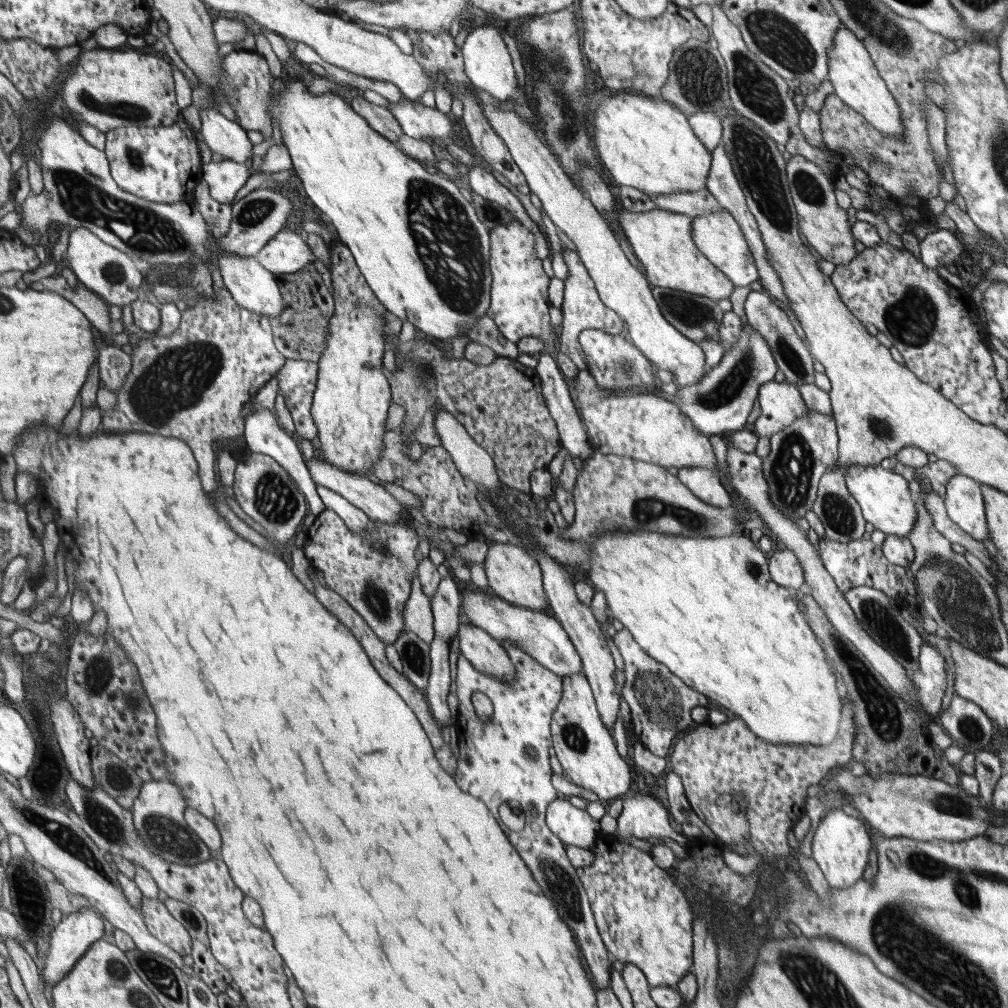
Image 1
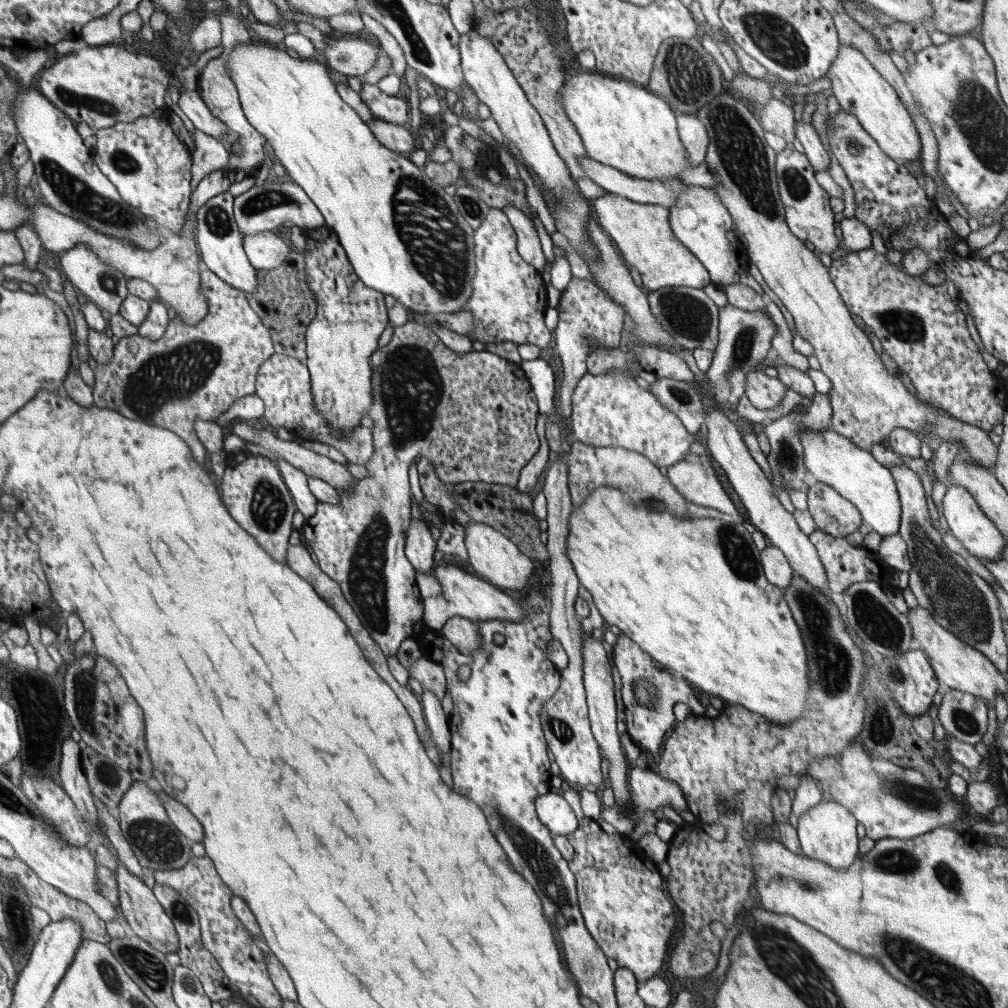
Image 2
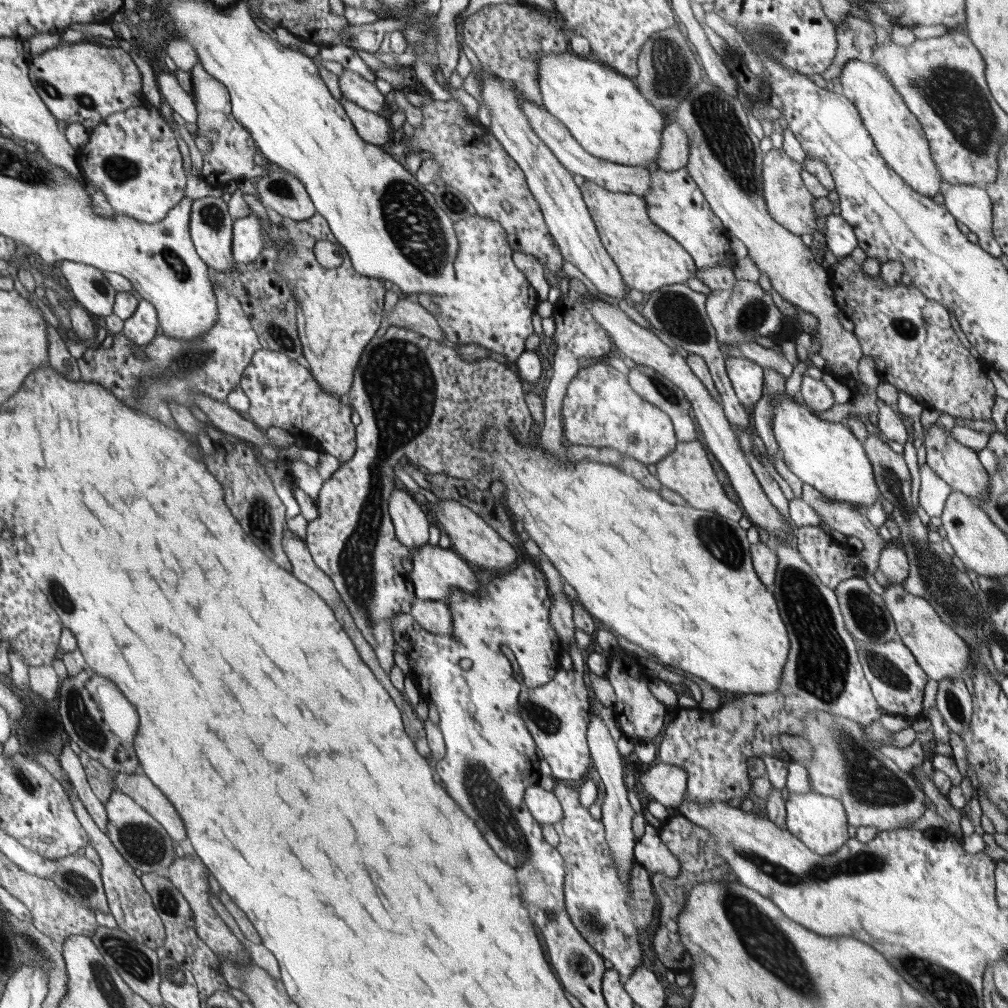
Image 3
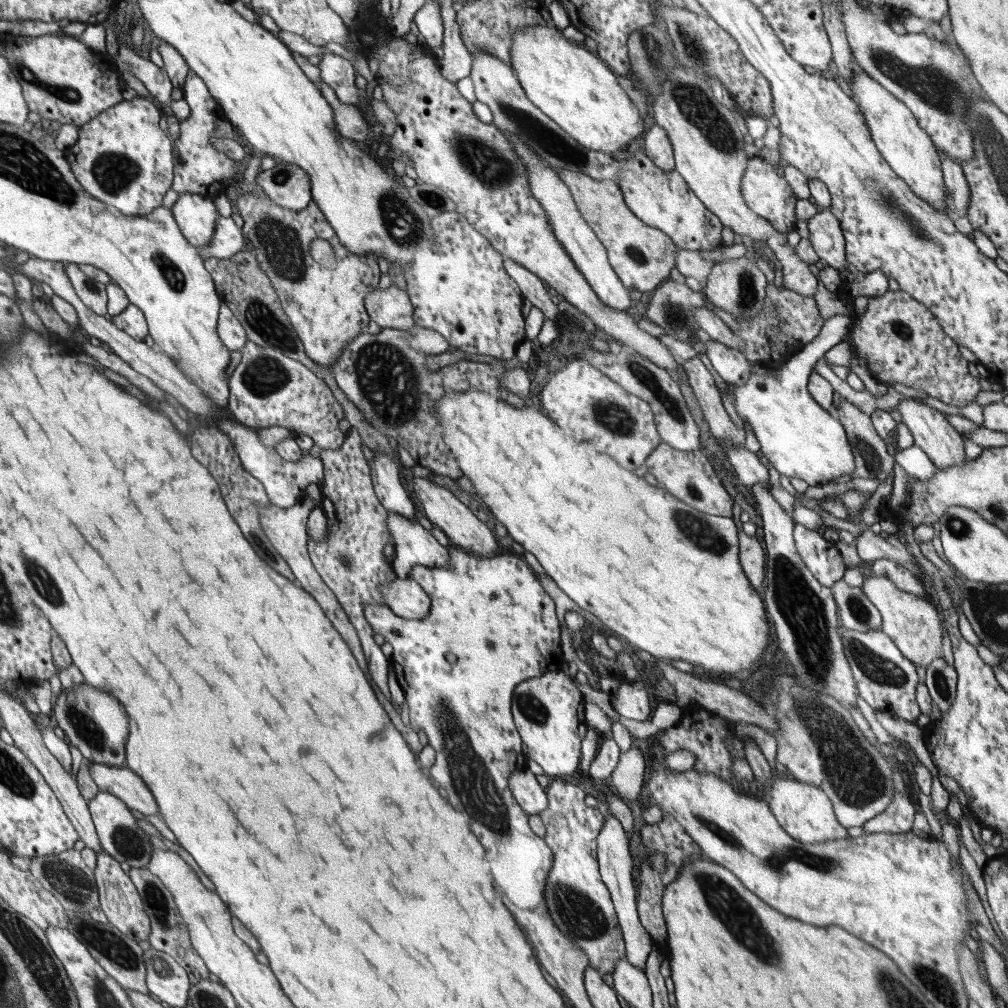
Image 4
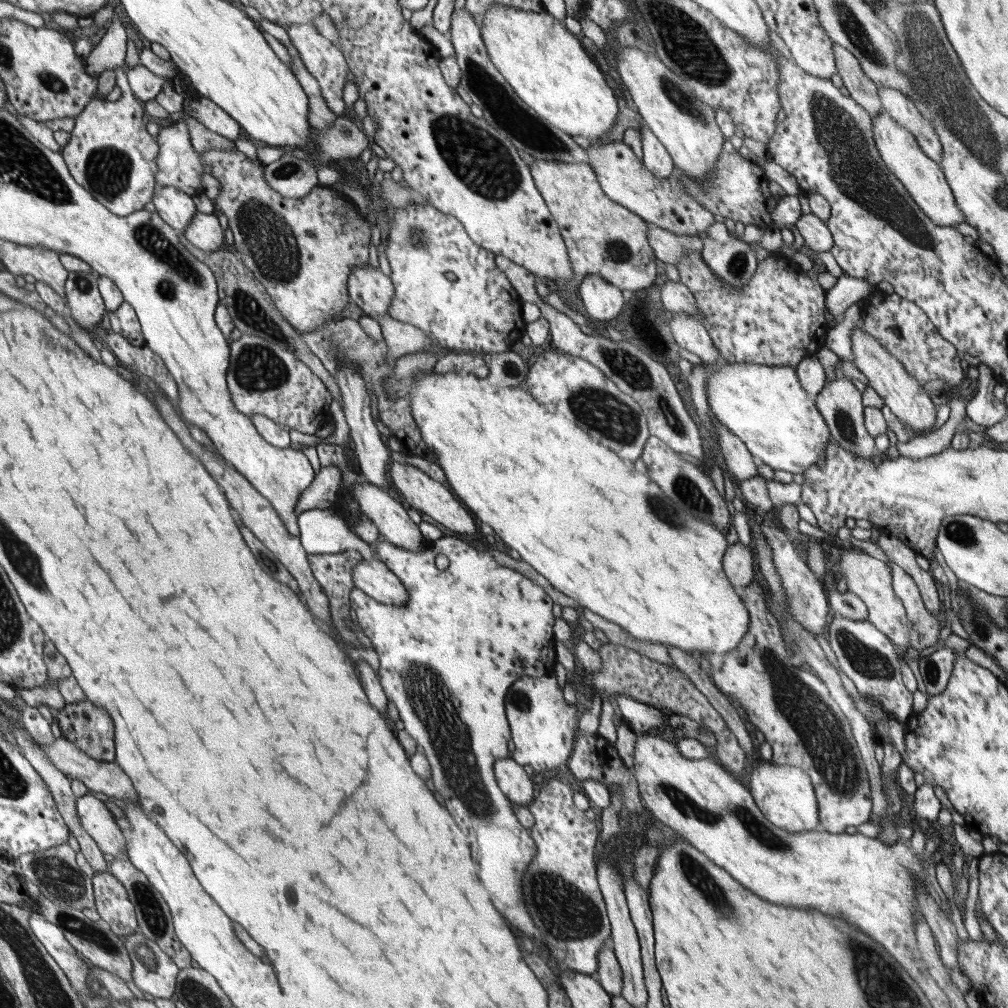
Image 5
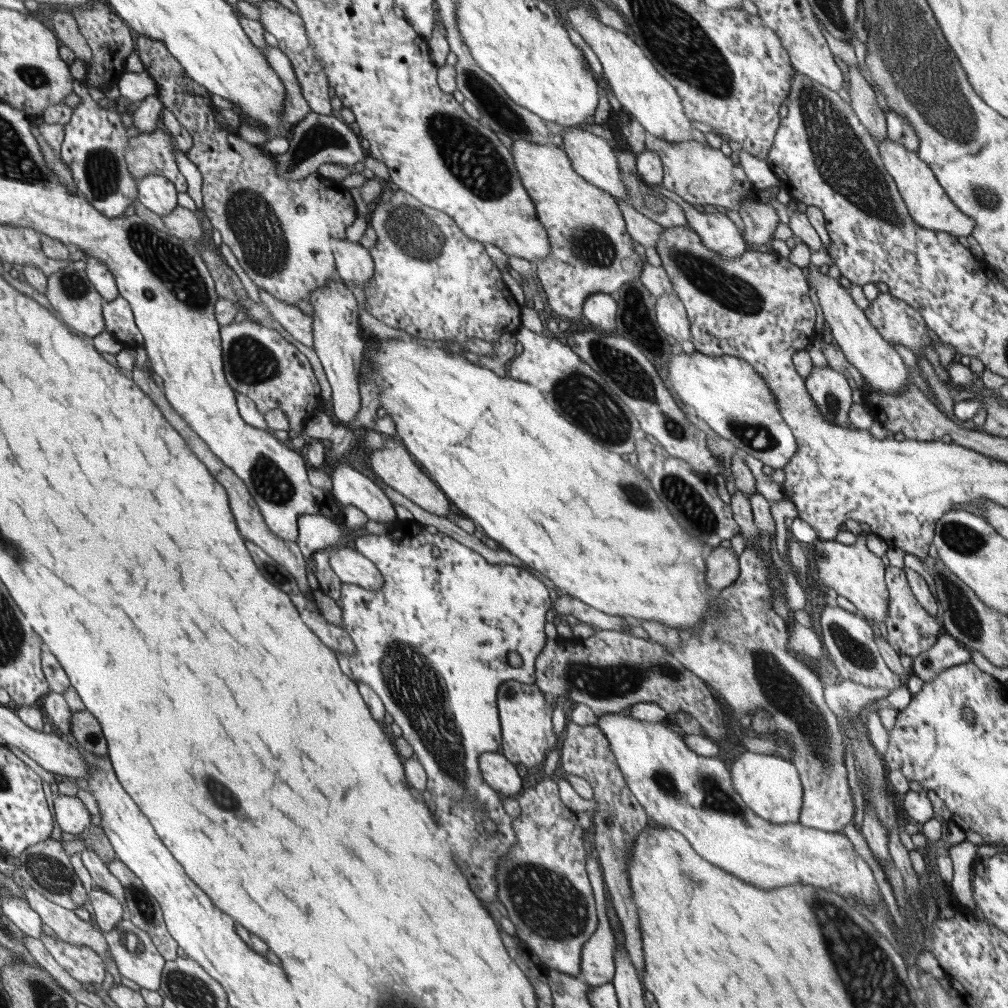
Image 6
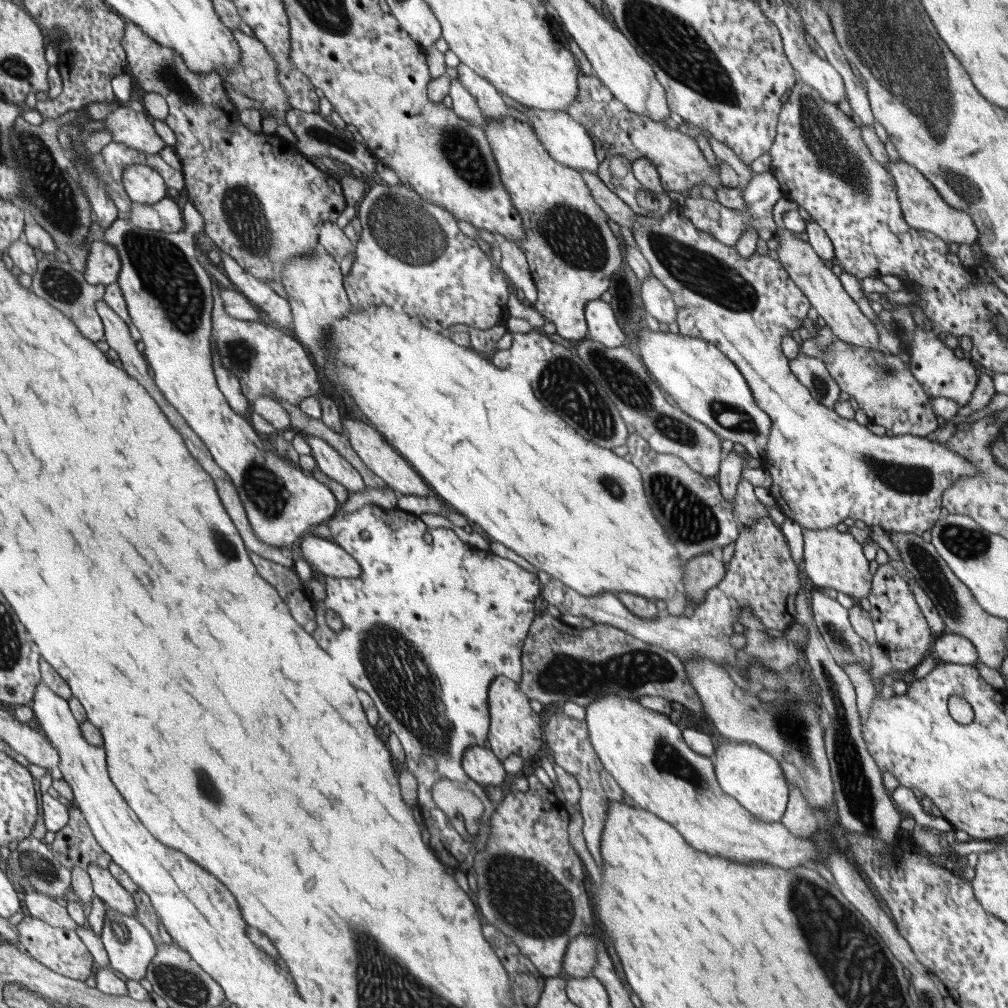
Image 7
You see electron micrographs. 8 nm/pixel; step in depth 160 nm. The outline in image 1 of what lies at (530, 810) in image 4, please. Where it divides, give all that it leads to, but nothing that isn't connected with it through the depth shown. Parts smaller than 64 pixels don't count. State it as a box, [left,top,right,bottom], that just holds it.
[547,798,602,848]

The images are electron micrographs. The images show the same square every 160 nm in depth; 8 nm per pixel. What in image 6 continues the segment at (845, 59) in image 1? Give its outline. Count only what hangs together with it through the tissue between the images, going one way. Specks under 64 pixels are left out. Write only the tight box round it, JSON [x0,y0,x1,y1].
[877,136,976,236]

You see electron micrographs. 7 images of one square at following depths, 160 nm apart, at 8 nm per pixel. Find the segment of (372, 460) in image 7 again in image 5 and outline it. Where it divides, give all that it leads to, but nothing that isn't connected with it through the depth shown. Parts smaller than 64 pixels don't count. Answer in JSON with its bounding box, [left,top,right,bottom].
[389,461,480,538]

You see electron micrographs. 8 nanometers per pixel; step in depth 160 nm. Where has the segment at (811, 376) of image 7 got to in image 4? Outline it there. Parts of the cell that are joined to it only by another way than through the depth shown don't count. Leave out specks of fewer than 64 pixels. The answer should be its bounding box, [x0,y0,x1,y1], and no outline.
[832,399,895,482]

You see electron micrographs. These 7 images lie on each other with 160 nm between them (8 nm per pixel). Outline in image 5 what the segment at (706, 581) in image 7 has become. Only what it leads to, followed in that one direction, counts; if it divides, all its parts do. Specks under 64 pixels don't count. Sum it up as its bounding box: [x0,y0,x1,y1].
[723,542,754,593]

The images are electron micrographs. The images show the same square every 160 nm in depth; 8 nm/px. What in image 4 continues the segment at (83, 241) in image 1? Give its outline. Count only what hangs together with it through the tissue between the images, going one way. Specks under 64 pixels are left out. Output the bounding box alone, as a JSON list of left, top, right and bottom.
[65,263,107,316]

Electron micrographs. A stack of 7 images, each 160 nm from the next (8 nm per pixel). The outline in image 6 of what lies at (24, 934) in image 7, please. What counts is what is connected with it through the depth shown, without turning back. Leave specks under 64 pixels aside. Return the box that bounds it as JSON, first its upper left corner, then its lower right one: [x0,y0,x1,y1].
[40,934,106,985]

